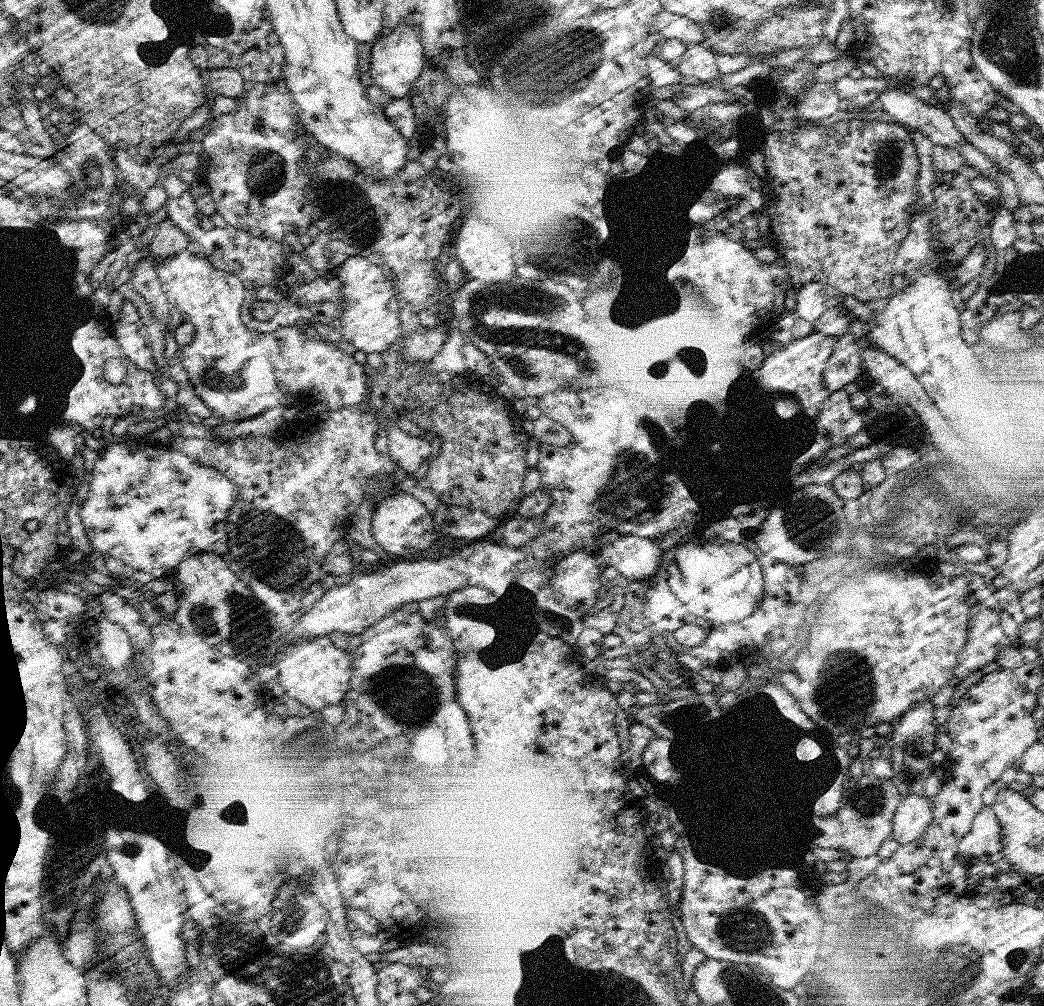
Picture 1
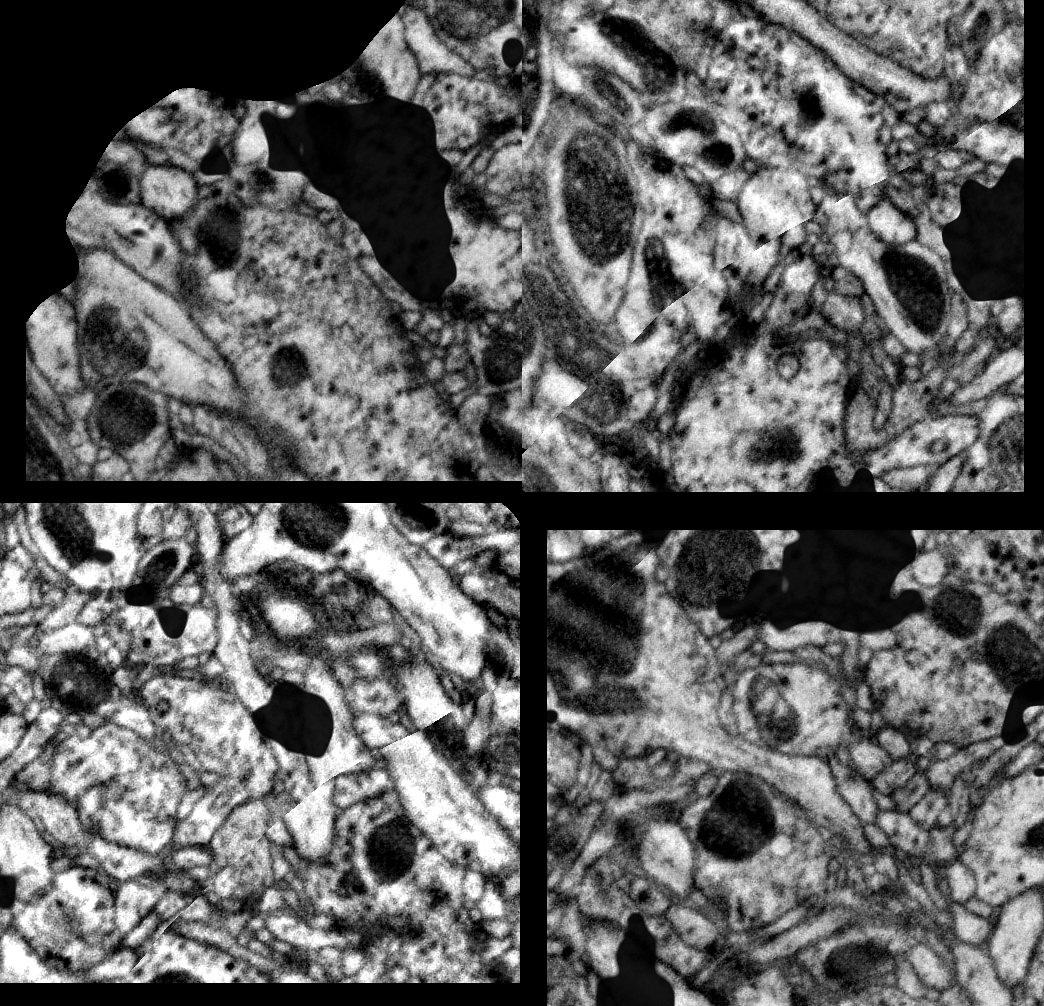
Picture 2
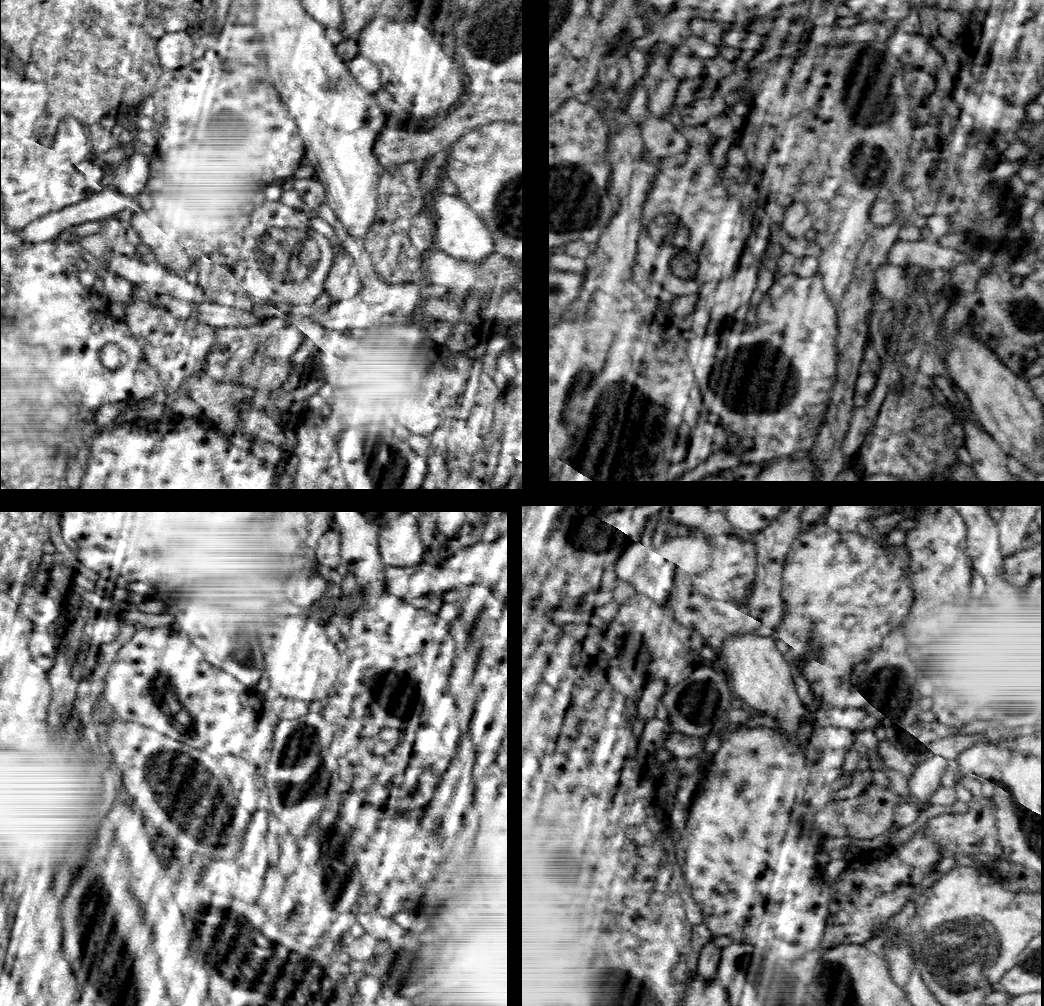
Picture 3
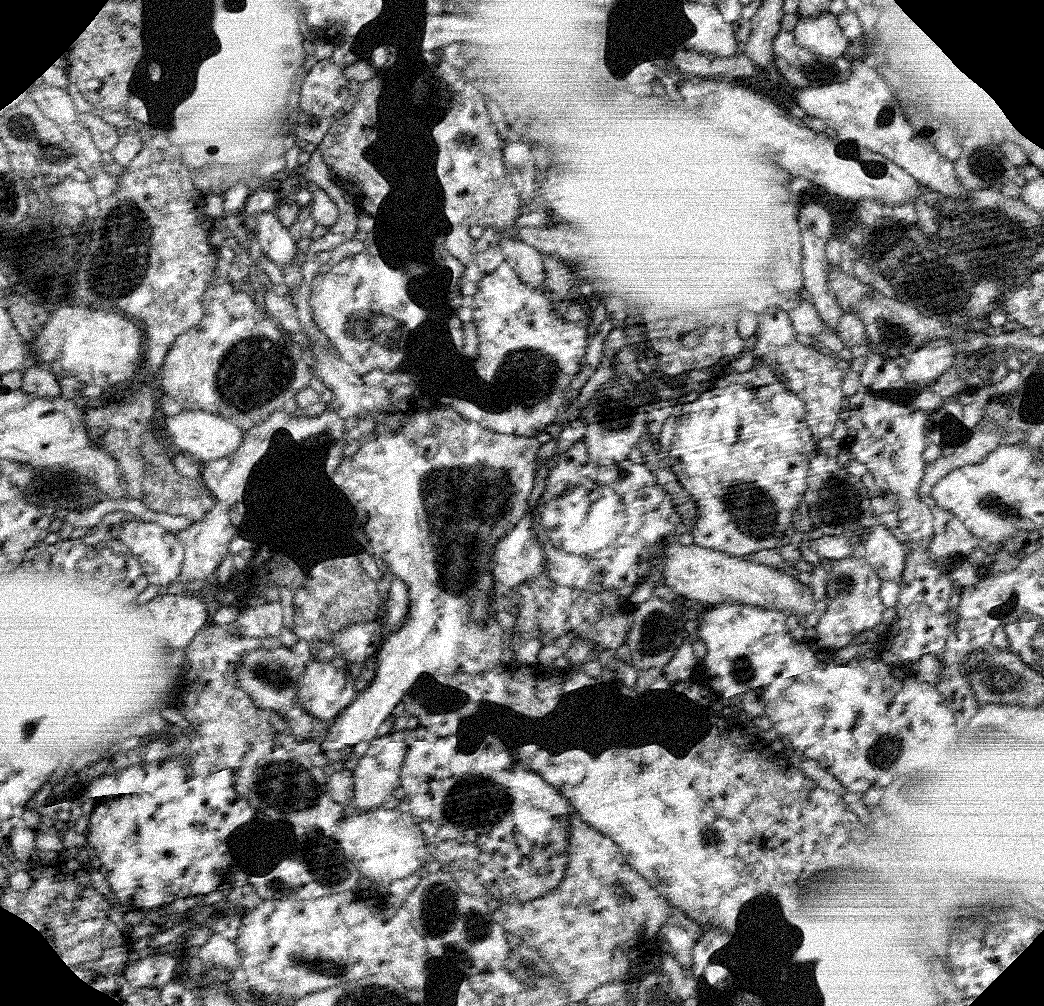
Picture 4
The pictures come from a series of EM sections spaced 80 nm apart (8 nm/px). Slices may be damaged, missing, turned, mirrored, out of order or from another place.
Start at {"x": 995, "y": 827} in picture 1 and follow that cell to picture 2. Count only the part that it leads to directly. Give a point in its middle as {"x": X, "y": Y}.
{"x": 10, "y": 593}

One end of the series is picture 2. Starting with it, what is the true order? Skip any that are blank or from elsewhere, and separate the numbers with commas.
2, 3, 4, 1

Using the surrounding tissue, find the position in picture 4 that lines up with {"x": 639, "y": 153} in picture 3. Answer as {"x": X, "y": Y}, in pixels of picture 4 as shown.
{"x": 289, "y": 286}

